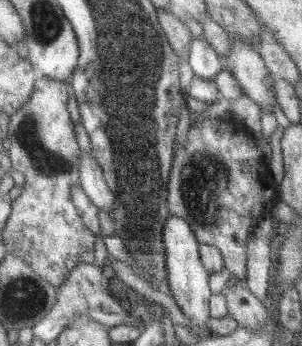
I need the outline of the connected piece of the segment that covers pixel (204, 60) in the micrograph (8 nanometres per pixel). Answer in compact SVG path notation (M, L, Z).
M206 38L193 40L188 62L194 75L214 82L226 66L220 59L217 49Z

